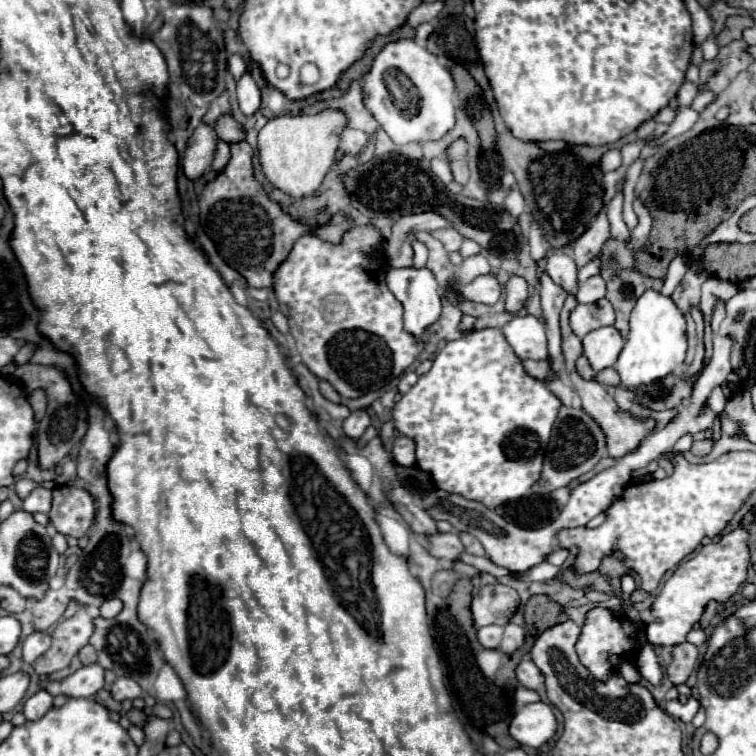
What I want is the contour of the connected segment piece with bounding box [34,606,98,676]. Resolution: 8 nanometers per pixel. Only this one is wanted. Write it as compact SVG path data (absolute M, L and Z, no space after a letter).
M80 606L72 618L62 620L56 626L52 634L52 648L34 662L34 670L38 676L60 672L70 664L80 646L88 644L88 638L92 634L92 618L96 614L98 612L94 608Z

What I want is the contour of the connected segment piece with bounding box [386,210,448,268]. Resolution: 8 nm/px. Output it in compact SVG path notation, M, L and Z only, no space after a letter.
M422 212L422 214L408 214L400 216L394 226L392 234L388 238L386 256L392 268L406 268L412 266L412 248L410 242L414 240L414 234L418 230L440 230L446 228L448 220L440 216L438 212Z

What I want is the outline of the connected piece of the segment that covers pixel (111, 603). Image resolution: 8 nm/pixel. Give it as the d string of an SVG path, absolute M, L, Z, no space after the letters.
M106 600L102 606L100 606L100 616L102 618L114 618L118 612L120 612L120 608L122 608L122 604L120 604L120 600Z

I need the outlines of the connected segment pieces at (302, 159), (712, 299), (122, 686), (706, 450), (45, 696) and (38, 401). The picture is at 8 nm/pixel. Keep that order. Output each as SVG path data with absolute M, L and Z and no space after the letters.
M326 108L316 114L284 114L272 118L258 134L260 164L270 184L290 196L312 194L332 166L336 150L340 148L340 136L346 126L348 118L338 108Z
M708 276L708 280L702 284L702 298L700 308L704 316L704 348L706 354L712 354L712 314L718 302L724 302L726 298L732 298L738 292L738 286L730 280L722 280L718 276Z
M116 678L116 682L110 686L110 694L118 702L122 702L124 698L134 700L142 694L142 688L132 678Z
M712 439L695 441L690 451L697 457L704 457L711 452L713 445L714 441Z
M40 688L34 696L30 696L24 702L24 716L26 720L38 720L40 716L44 716L48 710L52 708L52 694L46 692L44 688Z
M34 390L28 400L30 400L32 408L34 408L34 420L40 422L42 416L44 416L44 412L46 412L46 396L44 396L44 390Z

